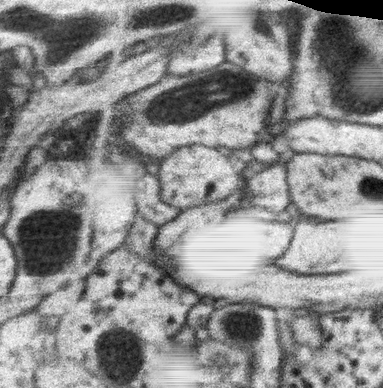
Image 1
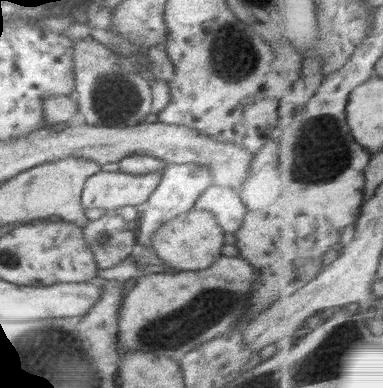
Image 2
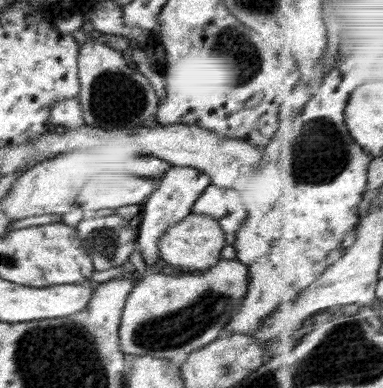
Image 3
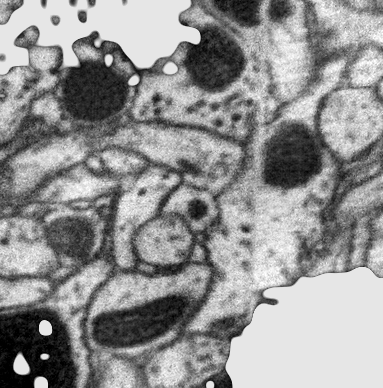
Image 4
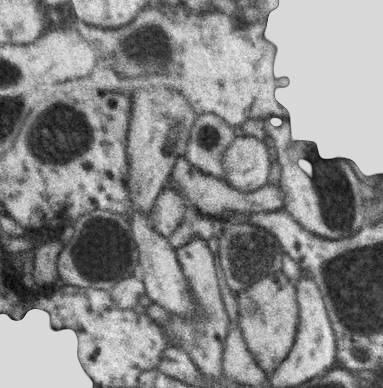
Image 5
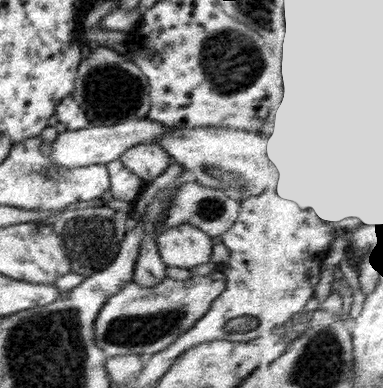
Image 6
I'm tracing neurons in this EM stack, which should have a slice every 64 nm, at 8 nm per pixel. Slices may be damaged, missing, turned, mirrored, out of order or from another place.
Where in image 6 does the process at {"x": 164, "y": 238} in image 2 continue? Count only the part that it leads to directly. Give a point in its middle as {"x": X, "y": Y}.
{"x": 184, "y": 246}

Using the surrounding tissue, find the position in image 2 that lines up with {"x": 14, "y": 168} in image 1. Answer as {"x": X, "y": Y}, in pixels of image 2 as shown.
{"x": 366, "y": 215}

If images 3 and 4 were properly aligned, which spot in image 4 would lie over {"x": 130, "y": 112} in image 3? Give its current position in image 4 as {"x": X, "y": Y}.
{"x": 105, "y": 106}

